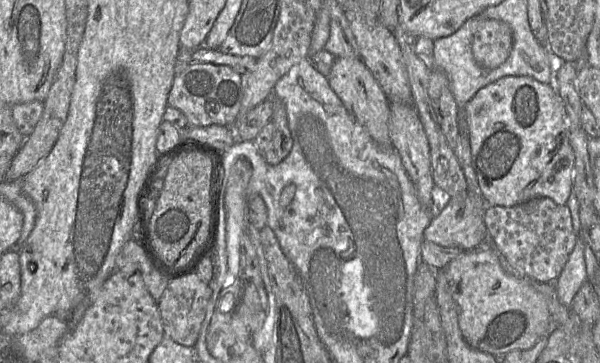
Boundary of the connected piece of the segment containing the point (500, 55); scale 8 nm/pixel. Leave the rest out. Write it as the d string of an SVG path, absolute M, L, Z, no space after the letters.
M487 19L478 25L474 33L472 53L480 67L491 70L507 60L512 46L510 26L500 20Z

